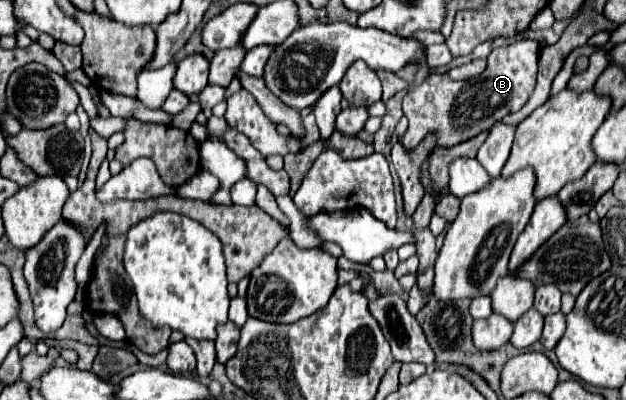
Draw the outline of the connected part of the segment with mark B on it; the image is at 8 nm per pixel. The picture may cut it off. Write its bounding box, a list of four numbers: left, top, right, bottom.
[398,39,540,151]

